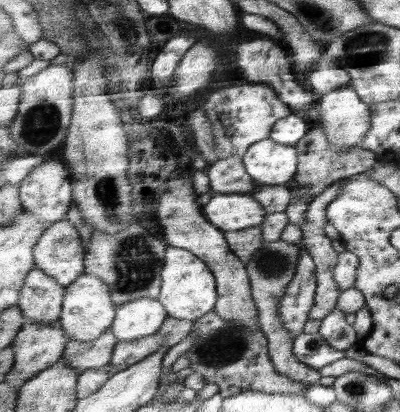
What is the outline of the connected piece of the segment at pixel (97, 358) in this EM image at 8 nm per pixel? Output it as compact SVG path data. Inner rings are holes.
M110 328L94 342L71 341L64 352L64 359L69 366L81 370L81 374L86 370L101 369L111 364L119 343L114 330Z

